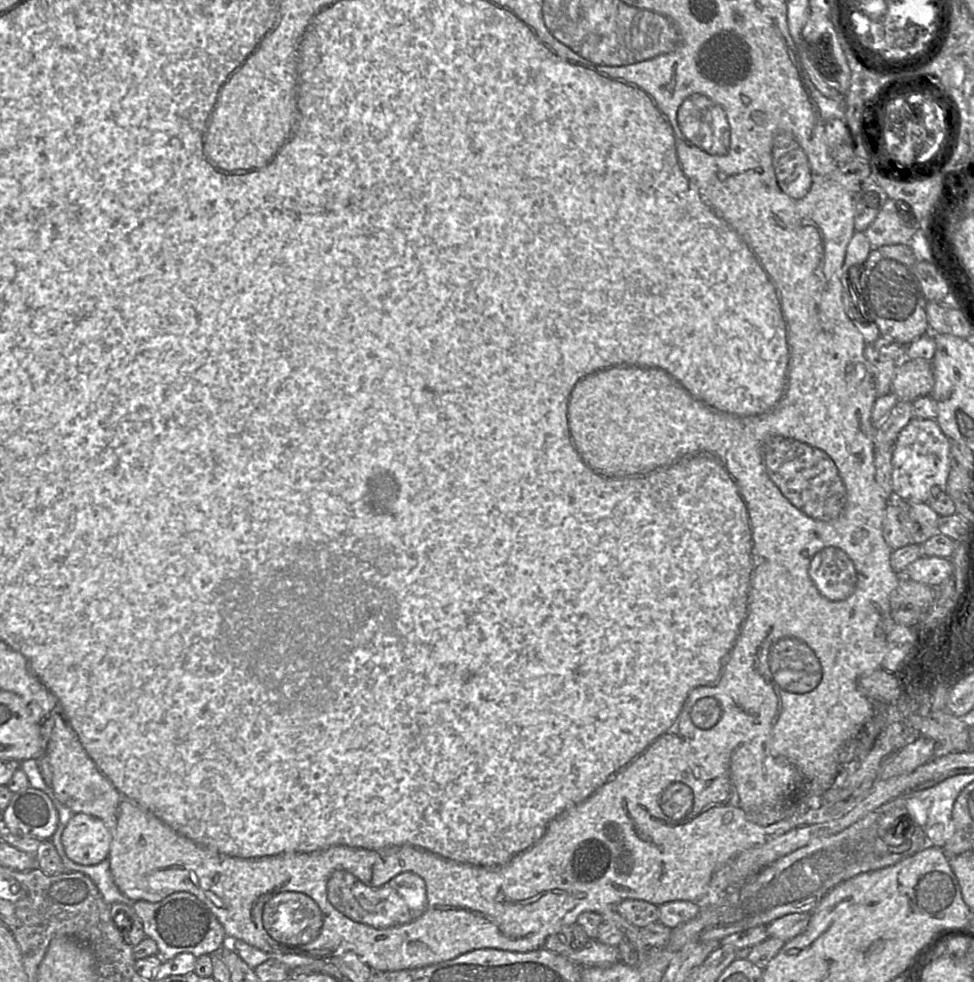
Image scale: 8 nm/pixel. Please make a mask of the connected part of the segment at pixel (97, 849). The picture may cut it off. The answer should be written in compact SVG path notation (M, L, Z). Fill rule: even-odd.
M75 813L61 836L67 857L80 865L95 865L108 858L111 833L97 817Z

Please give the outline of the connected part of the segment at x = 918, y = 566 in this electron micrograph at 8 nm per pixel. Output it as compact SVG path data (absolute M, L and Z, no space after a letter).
M921 556L907 567L904 576L929 586L938 586L952 574L949 558Z

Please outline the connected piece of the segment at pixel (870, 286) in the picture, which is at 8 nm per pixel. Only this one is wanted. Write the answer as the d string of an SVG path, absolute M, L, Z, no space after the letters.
M888 244L873 247L863 264L849 269L851 283L857 286L859 282L859 296L866 316L876 323L881 336L902 344L931 333L926 315L927 301L914 274L917 260L908 244Z

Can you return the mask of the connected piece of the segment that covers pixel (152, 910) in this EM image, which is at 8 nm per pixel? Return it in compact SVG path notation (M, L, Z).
M179 891L159 902L135 901L132 906L141 919L147 937L157 944L160 960L170 960L181 953L195 957L217 954L226 937L225 930L211 910L195 895Z

